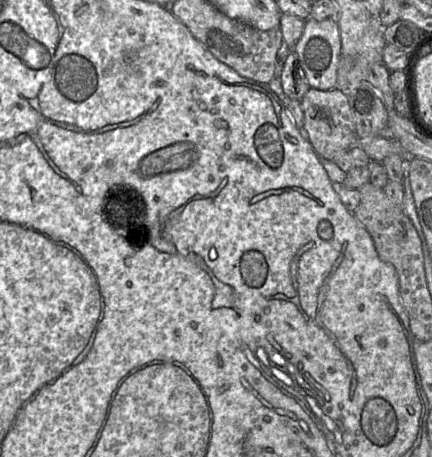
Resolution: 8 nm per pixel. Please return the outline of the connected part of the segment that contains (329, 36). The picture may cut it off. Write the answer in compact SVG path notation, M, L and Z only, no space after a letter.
M307 19L303 33L293 47L311 88L331 90L337 86L341 57L341 38L337 22Z

